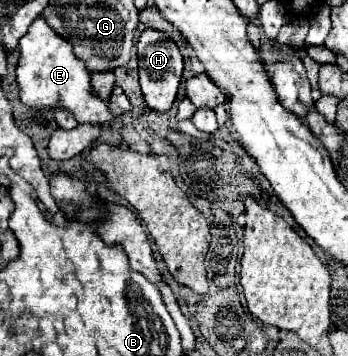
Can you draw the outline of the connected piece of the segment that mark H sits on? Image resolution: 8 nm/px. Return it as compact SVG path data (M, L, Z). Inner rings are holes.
M150 28L140 34L140 40L138 40L136 48L138 48L138 72L140 72L142 96L144 96L150 110L168 112L172 108L174 100L176 100L178 84L180 84L182 70L184 70L180 50L172 40L168 40L168 36L164 32L150 30Z

